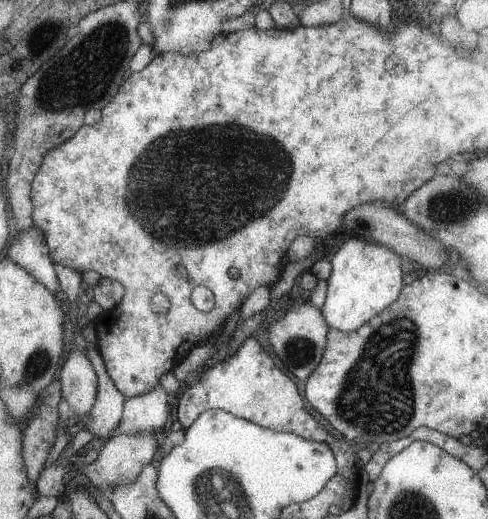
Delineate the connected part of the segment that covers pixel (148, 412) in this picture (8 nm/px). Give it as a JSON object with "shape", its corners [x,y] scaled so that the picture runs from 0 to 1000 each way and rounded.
{"shape":[[[326,742],[297,759],[254,767],[248,805],[232,838],[316,834],[342,809],[344,765],[342,755]]]}

